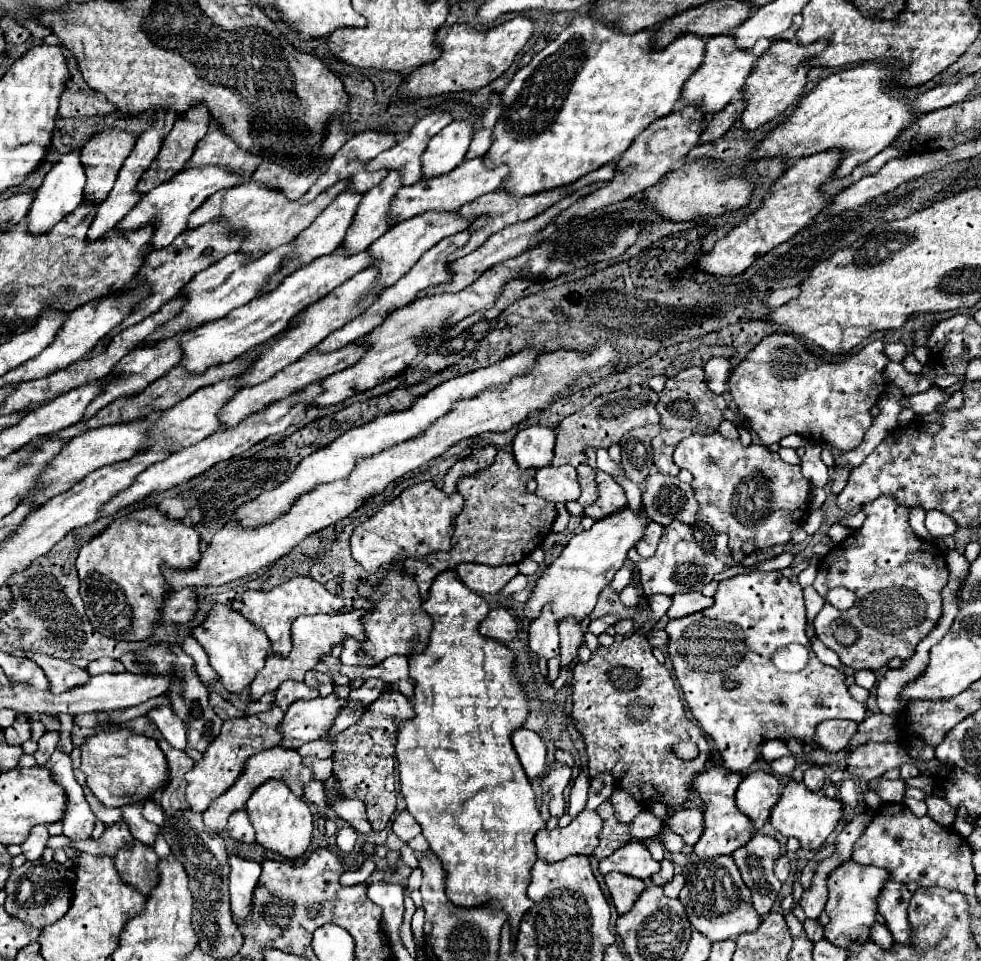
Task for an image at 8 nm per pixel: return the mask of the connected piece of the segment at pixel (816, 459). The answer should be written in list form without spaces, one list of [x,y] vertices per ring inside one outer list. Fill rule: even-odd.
[[[819,444],[805,446],[805,456],[801,458],[801,472],[815,488],[823,488],[827,484],[829,468],[821,460],[821,446]]]

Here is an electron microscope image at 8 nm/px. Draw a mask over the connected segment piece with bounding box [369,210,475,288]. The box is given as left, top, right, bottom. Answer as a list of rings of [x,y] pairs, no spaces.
[[[451,210],[451,212],[425,212],[419,216],[413,216],[411,220],[403,220],[399,224],[395,224],[389,232],[385,232],[379,240],[375,240],[369,250],[375,258],[375,266],[379,266],[381,270],[381,280],[379,286],[387,288],[391,284],[395,284],[401,276],[405,276],[409,272],[409,268],[413,268],[413,264],[419,260],[419,256],[423,256],[423,252],[427,252],[431,246],[435,246],[439,240],[453,236],[455,232],[463,232],[475,218],[463,218],[459,214],[459,210]]]

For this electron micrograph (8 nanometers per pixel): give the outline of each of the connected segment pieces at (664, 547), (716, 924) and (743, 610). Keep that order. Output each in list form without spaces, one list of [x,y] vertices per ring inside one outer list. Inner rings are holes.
[[[679,520],[663,528],[663,538],[657,546],[655,556],[639,558],[636,548],[631,548],[628,558],[641,570],[641,588],[649,598],[653,594],[673,596],[677,592],[695,592],[713,580],[715,574],[735,566],[731,550],[727,546],[727,536],[713,532],[711,526],[687,526]]]
[[[729,856],[693,862],[687,868],[685,886],[679,894],[679,900],[685,904],[693,928],[713,942],[737,938],[743,932],[755,932],[755,928],[761,924],[761,916],[751,904],[751,890],[743,884],[739,870]]]
[[[753,566],[743,574],[721,580],[713,606],[691,616],[683,616],[681,620],[669,620],[665,626],[665,632],[669,634],[667,652],[673,662],[677,682],[685,694],[685,702],[693,716],[701,722],[705,734],[715,740],[715,746],[729,770],[747,770],[755,762],[757,748],[765,740],[789,742],[795,738],[811,742],[815,728],[827,718],[861,722],[867,716],[865,704],[853,700],[847,692],[845,674],[817,660],[805,634],[805,624],[801,586],[791,584],[789,578],[777,570],[763,572]],[[725,680],[735,680],[735,686],[731,690],[725,688]]]

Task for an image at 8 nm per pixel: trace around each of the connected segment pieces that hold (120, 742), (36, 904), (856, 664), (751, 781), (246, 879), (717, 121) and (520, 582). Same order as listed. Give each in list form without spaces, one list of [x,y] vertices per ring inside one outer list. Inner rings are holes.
[[[109,728],[85,738],[81,744],[81,770],[87,776],[87,786],[91,788],[91,792],[109,808],[119,808],[123,804],[129,804],[131,800],[147,800],[157,788],[165,786],[169,772],[167,760],[157,746],[157,740],[135,734],[129,728]]]
[[[35,860],[35,862],[25,862],[19,868],[13,868],[5,886],[7,894],[21,894],[21,906],[13,906],[13,916],[21,918],[27,926],[35,926],[35,928],[45,928],[53,924],[69,910],[73,880],[75,874],[57,862]]]
[[[879,496],[861,510],[867,514],[863,526],[819,560],[819,572],[813,582],[813,588],[823,598],[831,588],[845,586],[857,594],[857,602],[845,612],[825,602],[813,626],[817,638],[839,654],[841,664],[853,670],[879,670],[893,658],[909,660],[915,646],[933,630],[941,616],[939,592],[947,584],[949,572],[943,554],[933,552],[927,542],[915,536],[909,526],[909,508],[897,504],[893,496]],[[837,620],[857,630],[859,640],[849,646],[841,644],[831,628]]]
[[[755,770],[743,778],[737,788],[735,802],[739,810],[753,820],[753,830],[761,830],[767,822],[771,808],[777,804],[781,792],[781,782],[775,774],[765,770]]]
[[[229,854],[229,900],[231,900],[231,910],[237,920],[249,918],[249,904],[253,890],[257,886],[257,880],[261,876],[261,864],[255,860],[241,858],[237,854]]]
[[[745,98],[735,100],[733,104],[727,104],[727,108],[723,108],[723,112],[715,112],[715,116],[711,116],[707,120],[705,132],[699,138],[699,142],[713,142],[719,136],[723,136],[735,124],[735,120],[741,118],[743,108],[745,108]]]
[[[517,574],[517,576],[515,576],[513,580],[509,580],[509,584],[501,590],[501,594],[503,594],[503,596],[511,596],[511,594],[515,594],[515,592],[521,592],[525,586],[527,586],[527,576]]]

